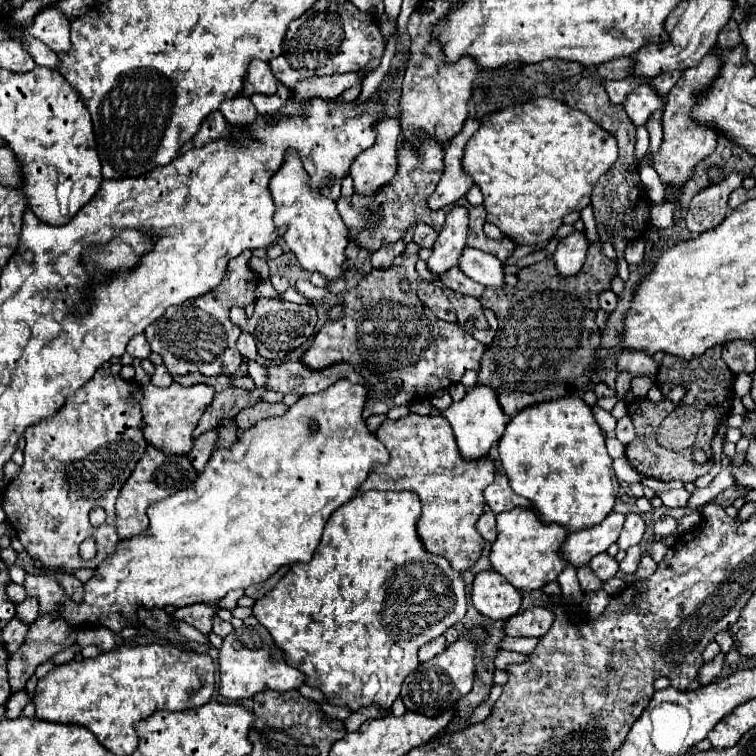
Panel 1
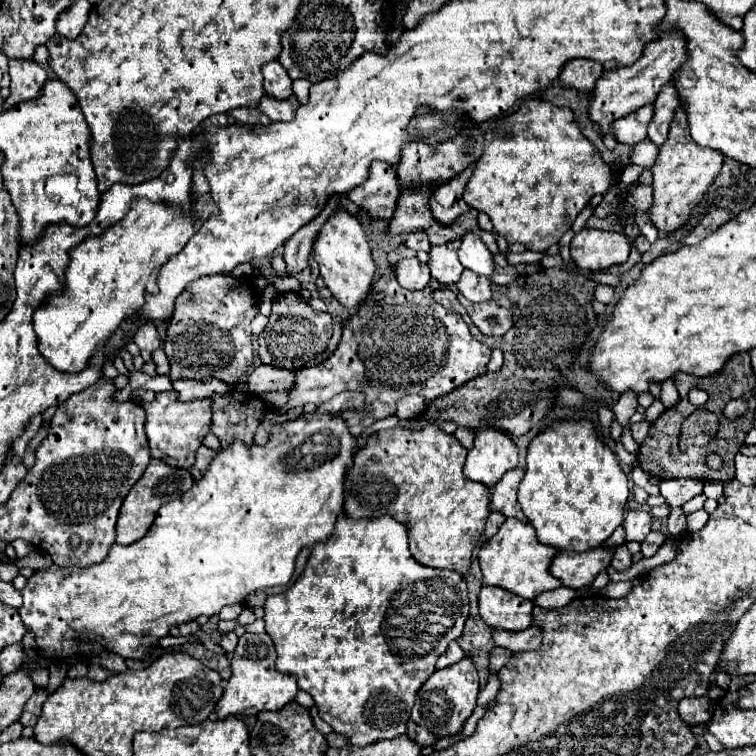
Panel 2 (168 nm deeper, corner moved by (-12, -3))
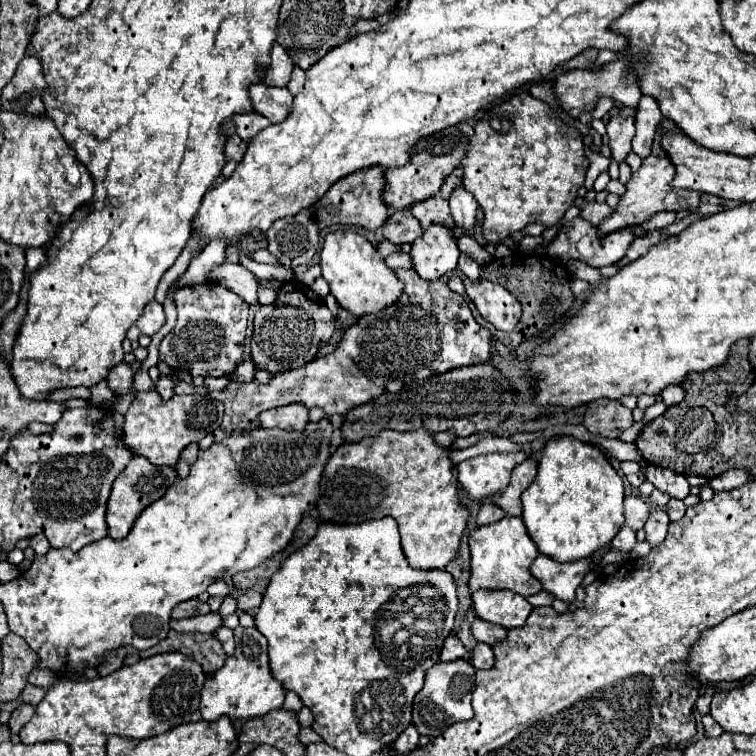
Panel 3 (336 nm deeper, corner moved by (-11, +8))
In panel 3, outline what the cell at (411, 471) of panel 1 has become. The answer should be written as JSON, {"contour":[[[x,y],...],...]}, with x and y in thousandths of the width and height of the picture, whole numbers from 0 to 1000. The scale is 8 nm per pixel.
{"contour":[[[507,569],[501,577],[480,579],[462,590],[451,587],[430,616],[430,630],[425,635],[427,656],[419,667],[419,680],[425,688],[448,693],[472,693],[491,685],[520,683],[528,693],[530,722],[546,751],[570,754],[589,751],[604,733],[610,709],[618,698],[620,675],[607,664],[607,638],[599,630],[599,611],[594,601],[597,590],[581,590],[570,571],[522,571]]]}

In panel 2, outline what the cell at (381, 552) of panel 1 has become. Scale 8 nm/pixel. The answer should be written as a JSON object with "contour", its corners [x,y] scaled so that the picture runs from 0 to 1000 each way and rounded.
{"contour":[[[450,681],[442,694],[439,708],[429,718],[418,718],[413,724],[413,734],[410,734],[399,761],[392,766],[392,771],[370,787],[357,787],[349,800],[352,837],[362,848],[365,864],[368,864],[365,885],[376,893],[392,896],[394,911],[413,919],[415,933],[421,935],[423,951],[431,954],[442,970],[455,972],[460,978],[460,985],[468,985],[468,988],[481,988],[481,985],[519,978],[519,975],[537,970],[537,956],[542,951],[542,940],[545,940],[550,917],[566,901],[566,896],[577,888],[577,874],[593,858],[593,851],[611,840],[614,821],[619,819],[619,798],[622,795],[619,795],[616,769],[603,755],[577,755],[571,750],[556,750],[556,745],[550,745],[550,739],[545,739],[545,734],[540,729],[537,708],[540,708],[540,702],[534,702],[534,694],[524,692],[524,687],[519,687],[516,681],[505,681],[503,687],[481,687],[481,689],[471,689],[471,687],[460,687],[458,681]]]}

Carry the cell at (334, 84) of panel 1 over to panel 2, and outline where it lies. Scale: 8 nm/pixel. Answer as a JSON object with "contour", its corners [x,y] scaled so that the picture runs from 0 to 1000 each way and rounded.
{"contour":[[[405,104],[389,107],[389,128],[394,131],[394,136],[407,134],[407,115],[410,115],[410,107],[405,107]]]}

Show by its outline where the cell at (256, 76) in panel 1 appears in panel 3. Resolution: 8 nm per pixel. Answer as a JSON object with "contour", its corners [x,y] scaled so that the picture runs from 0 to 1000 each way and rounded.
{"contour":[[[364,56],[361,66],[358,66],[358,85],[356,85],[353,95],[351,95],[351,111],[380,114],[382,106],[385,106],[385,93],[388,93],[385,77],[374,66],[374,61],[369,61]]]}

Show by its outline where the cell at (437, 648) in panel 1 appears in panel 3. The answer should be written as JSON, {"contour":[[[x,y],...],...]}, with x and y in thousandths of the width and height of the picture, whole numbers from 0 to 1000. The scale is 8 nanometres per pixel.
{"contour":[[[597,839],[597,841],[589,847],[589,852],[586,852],[583,873],[586,873],[586,876],[594,876],[594,873],[604,873],[604,870],[618,870],[618,868],[620,868],[620,865],[618,865],[612,849],[610,849],[602,839]]]}

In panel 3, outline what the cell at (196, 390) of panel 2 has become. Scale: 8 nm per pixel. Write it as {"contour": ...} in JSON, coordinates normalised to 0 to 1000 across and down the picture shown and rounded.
{"contour":[[[213,497],[205,516],[213,521],[216,529],[224,529],[231,521],[231,508],[234,508],[231,497]]]}

